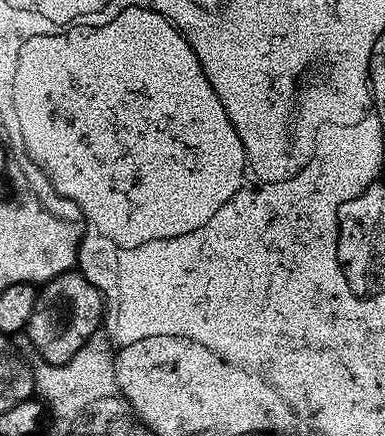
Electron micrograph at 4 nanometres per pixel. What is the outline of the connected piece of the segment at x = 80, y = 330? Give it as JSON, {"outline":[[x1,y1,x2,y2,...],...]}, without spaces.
{"outline":[[81,271,65,272,37,289,38,300,30,313,30,340,41,359,50,364,66,364,92,339,99,335,104,297]]}

